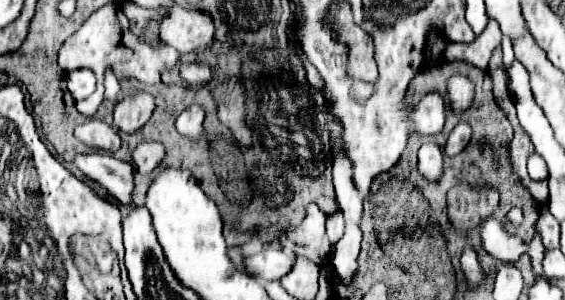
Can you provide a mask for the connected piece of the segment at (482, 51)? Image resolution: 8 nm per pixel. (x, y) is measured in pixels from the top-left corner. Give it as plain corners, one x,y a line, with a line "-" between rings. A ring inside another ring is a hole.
491,19
491,23
488,23
485,31
474,42
451,43
449,51
447,51
447,59
473,63
473,65
485,69
491,59
491,53
499,45
499,41
501,41
499,25
497,25
497,21

